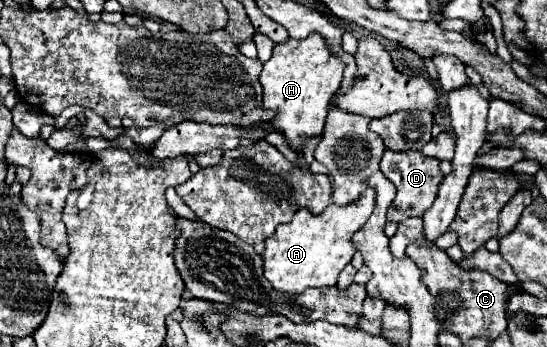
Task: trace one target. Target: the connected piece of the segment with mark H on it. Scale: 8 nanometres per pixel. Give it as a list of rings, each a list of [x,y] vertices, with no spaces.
[[[316,33],[308,35],[306,39],[288,39],[286,43],[278,43],[274,47],[272,57],[264,63],[264,69],[260,73],[260,85],[264,91],[264,109],[276,111],[276,119],[272,121],[288,139],[292,149],[298,149],[300,145],[304,145],[310,137],[320,135],[324,129],[324,121],[326,121],[326,107],[330,97],[338,91],[340,83],[342,83],[342,73],[344,73],[344,63],[332,53],[330,45]]]

